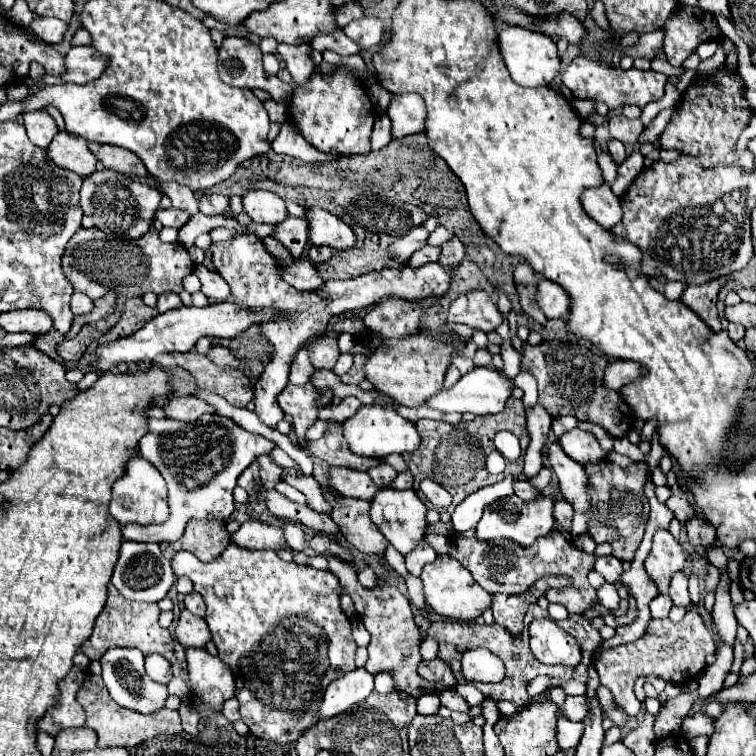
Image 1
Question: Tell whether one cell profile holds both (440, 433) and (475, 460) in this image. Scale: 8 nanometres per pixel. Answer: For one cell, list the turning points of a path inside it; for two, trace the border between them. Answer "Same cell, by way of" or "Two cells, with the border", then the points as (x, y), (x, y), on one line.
Same cell, by way of (456, 450)

